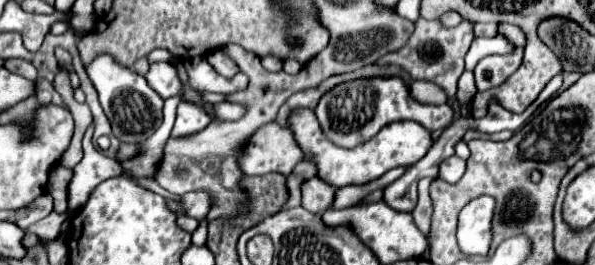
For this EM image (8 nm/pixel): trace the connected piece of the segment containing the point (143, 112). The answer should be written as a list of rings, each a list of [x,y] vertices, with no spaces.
[[[99,55],[85,65],[85,71],[99,93],[101,107],[113,127],[113,135],[123,143],[141,143],[161,125],[163,99],[147,85],[145,77],[119,65],[111,55]]]

